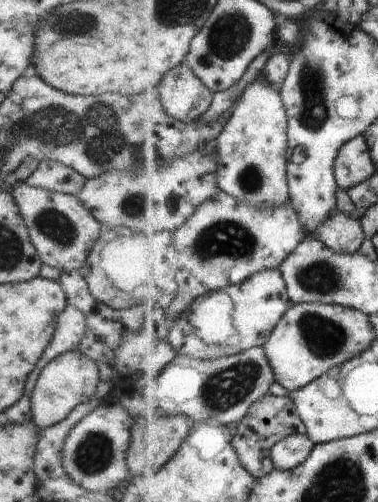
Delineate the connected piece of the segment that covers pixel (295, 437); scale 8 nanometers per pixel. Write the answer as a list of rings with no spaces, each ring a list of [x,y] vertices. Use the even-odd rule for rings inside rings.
[[[290,434],[274,446],[274,465],[285,472],[295,470],[312,455],[316,446],[317,443],[309,435]]]

